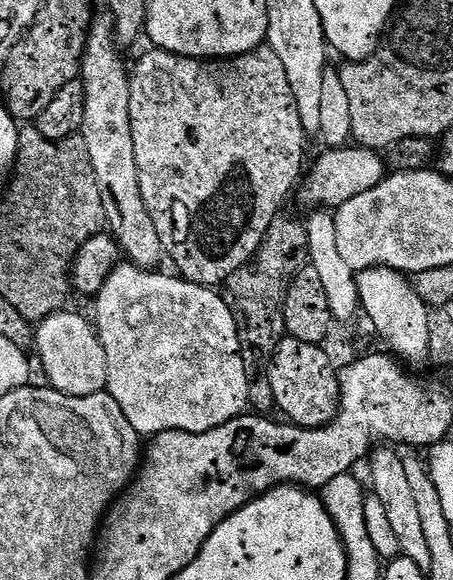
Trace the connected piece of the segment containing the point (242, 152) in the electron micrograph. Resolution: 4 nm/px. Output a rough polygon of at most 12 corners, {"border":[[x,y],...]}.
{"border":[[268,44],[131,70],[143,204],[176,273],[255,256],[307,135]]}

